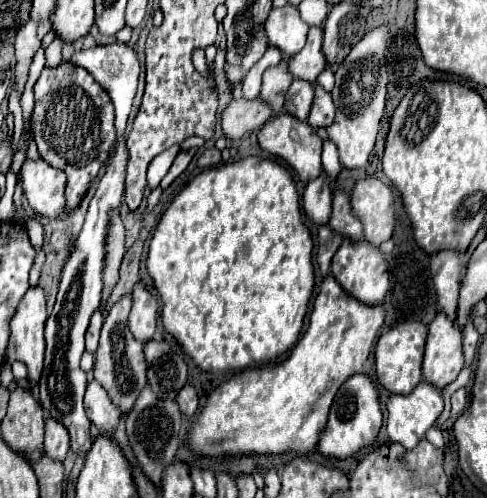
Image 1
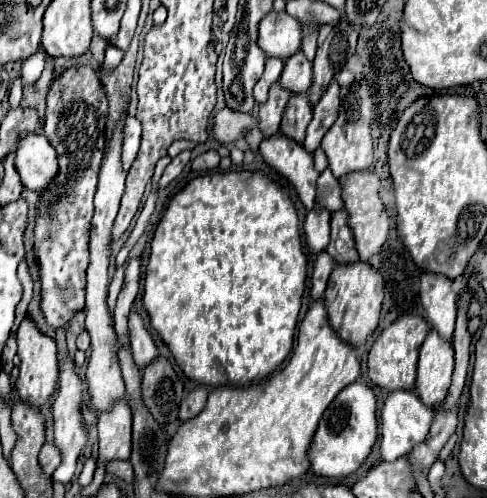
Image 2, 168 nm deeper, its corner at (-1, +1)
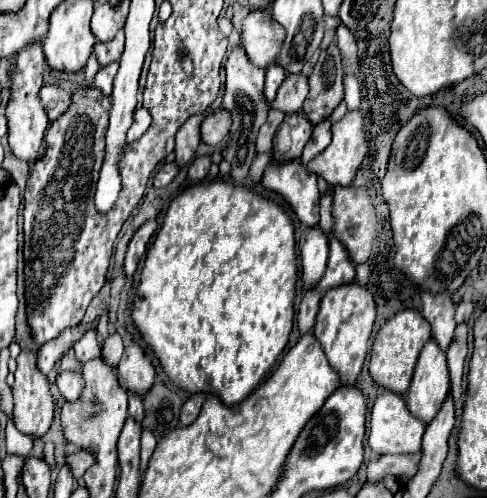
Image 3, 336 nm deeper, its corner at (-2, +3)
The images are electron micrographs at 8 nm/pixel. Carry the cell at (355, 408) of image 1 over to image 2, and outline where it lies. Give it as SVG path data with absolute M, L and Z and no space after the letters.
M353 382L347 388L343 388L343 392L335 396L335 400L329 404L327 412L319 420L319 426L315 430L315 436L307 452L311 464L309 470L315 476L323 476L323 478L345 478L357 472L377 440L375 410L377 410L377 402L369 386L361 382Z

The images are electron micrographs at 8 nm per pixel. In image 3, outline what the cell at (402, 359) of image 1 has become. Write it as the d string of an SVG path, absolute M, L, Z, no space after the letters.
M402 310L392 320L388 320L376 334L376 340L370 352L370 376L374 378L374 382L396 394L406 394L410 388L410 380L414 374L414 366L418 362L420 350L430 340L430 336L432 334L430 334L428 320L418 310Z

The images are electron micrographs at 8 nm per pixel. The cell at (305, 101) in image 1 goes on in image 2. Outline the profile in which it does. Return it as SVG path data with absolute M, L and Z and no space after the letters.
M293 94L283 112L281 134L303 144L305 130L307 130L307 124L311 122L311 116L313 116L313 108L307 102L307 94Z

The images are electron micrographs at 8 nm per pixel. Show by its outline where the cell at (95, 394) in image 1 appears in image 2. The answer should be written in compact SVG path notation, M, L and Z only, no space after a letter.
M123 400L109 412L99 414L99 460L97 468L105 472L109 460L129 460L131 456L131 408Z

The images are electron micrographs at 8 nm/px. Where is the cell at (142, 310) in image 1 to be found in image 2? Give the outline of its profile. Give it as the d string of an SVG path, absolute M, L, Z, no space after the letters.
M135 310L129 316L129 342L131 342L133 362L139 370L147 368L157 358L157 348L153 344L153 338L143 326L143 320Z

